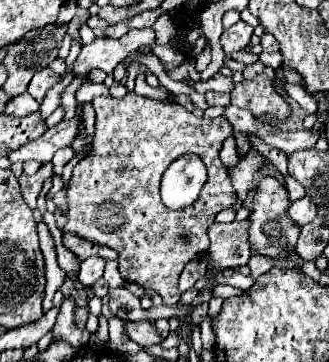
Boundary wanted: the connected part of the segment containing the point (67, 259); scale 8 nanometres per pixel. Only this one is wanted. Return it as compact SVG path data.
M52 177L45 180L43 184L43 188L37 200L37 208L42 211L43 221L49 227L50 233L53 237L53 241L55 244L56 252L57 252L57 261L59 266L66 272L67 276L72 280L75 287L77 288L80 296L83 299L87 298L87 289L77 277L79 271L80 261L72 252L70 252L67 248L62 244L62 231L58 229L55 221L55 217L52 213L49 213L46 208L46 194L51 188Z

